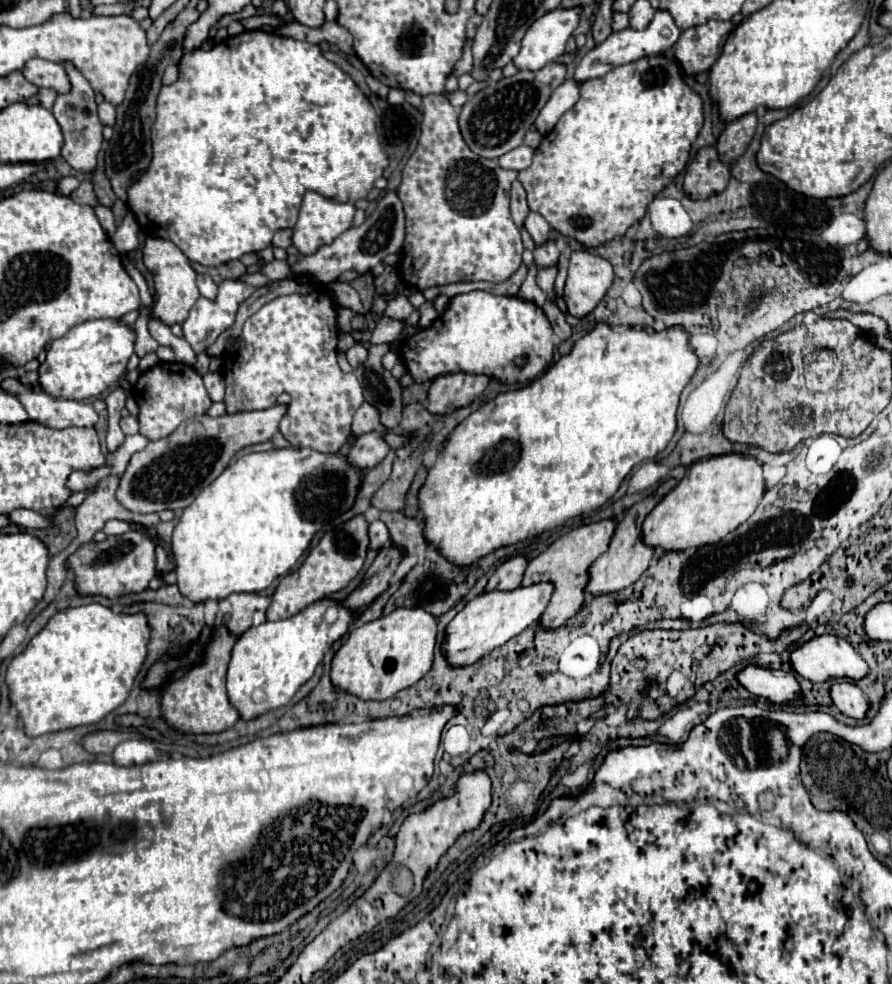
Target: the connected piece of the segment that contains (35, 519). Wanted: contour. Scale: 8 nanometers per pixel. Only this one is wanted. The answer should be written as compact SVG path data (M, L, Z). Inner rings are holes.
M24 508L10 512L8 520L16 526L22 526L22 528L48 528L50 526L50 520L46 516L40 516L38 512L24 510Z

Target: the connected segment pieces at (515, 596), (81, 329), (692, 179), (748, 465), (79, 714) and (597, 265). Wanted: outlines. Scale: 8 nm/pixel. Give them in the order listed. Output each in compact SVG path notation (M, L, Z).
M540 582L528 588L520 586L510 592L484 592L478 598L470 600L446 626L444 642L440 646L446 662L454 668L470 666L510 638L518 636L522 630L534 626L542 616L546 604L550 602L552 590L554 588L550 582Z
M90 320L78 324L50 344L46 360L38 368L38 384L42 392L58 400L96 398L124 374L134 344L136 332L120 320Z
M702 148L686 168L684 194L692 200L704 200L722 192L730 180L730 166L718 160L716 148Z
M724 454L698 460L690 466L688 476L646 516L642 522L642 540L650 548L668 552L716 544L752 516L764 490L762 464L750 456Z
M88 604L56 612L44 630L30 640L26 650L12 658L6 670L6 684L10 690L8 698L10 704L18 710L24 732L34 738L84 724L98 724L106 714L116 710L128 698L134 678L146 658L148 636L150 628L144 614L114 614L102 604Z
M586 250L572 252L568 280L564 288L564 300L568 312L576 318L590 314L612 286L614 270L612 264Z

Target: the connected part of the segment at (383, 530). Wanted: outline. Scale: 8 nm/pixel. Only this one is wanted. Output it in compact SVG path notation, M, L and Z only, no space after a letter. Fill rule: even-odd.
M376 520L376 522L370 522L368 526L368 534L370 534L370 548L372 550L378 550L382 546L386 546L390 542L390 534L388 534L388 528L382 520Z

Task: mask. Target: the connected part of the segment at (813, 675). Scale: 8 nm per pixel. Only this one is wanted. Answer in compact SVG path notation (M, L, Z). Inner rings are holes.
M824 634L818 638L812 638L810 642L802 644L800 648L796 648L790 656L792 660L792 668L796 674L812 680L812 682L826 682L832 678L850 678L850 680L860 680L868 674L868 664L866 660L856 652L856 648L846 642L844 638L832 636L832 634Z

